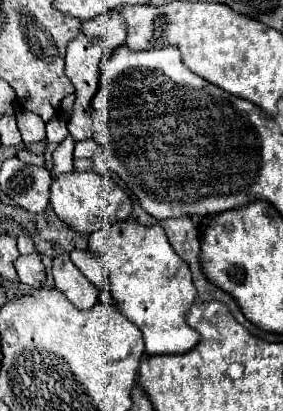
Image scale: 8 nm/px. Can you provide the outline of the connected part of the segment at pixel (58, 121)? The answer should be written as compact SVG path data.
M57 115L47 123L47 143L61 143L67 135L67 119L63 115Z

